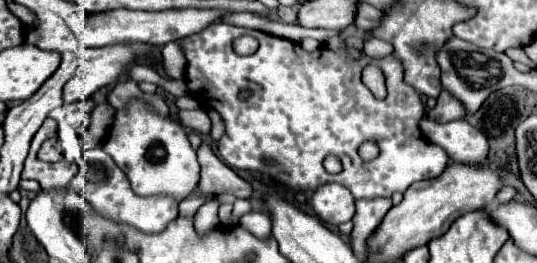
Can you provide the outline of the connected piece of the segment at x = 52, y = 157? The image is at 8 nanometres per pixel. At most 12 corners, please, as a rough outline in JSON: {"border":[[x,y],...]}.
{"border":[[56,137],[44,141],[38,159],[60,161],[60,141]]}

